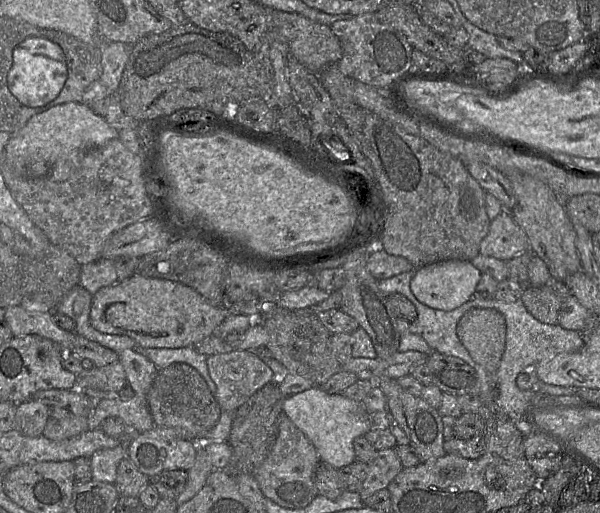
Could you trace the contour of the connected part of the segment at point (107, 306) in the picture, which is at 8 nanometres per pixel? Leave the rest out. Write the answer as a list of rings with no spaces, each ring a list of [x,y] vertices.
[[[135,272],[124,281],[100,288],[92,296],[90,322],[102,333],[127,335],[144,348],[181,348],[194,347],[212,335],[227,315],[226,306],[211,305],[181,282]]]

